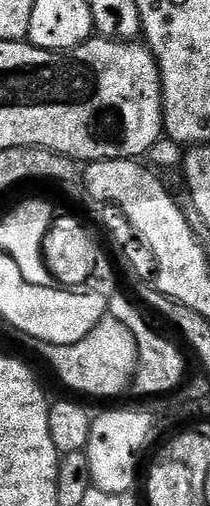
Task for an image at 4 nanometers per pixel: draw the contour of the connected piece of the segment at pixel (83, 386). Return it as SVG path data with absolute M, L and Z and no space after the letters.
M107 315L80 339L80 343L53 345L47 350L44 361L54 368L55 375L68 388L78 393L87 393L90 397L118 397L131 388L138 371L138 344L120 319Z

